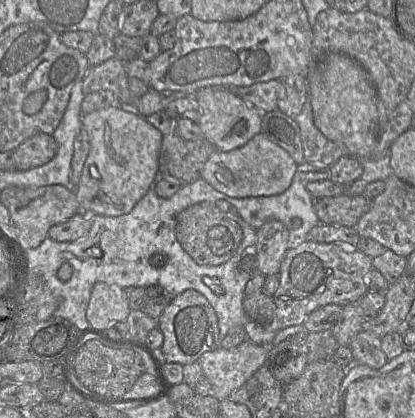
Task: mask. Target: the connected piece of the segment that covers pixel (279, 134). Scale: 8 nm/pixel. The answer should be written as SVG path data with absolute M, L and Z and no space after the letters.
M278 109L265 113L261 132L288 152L297 165L305 162L299 126L293 119Z

